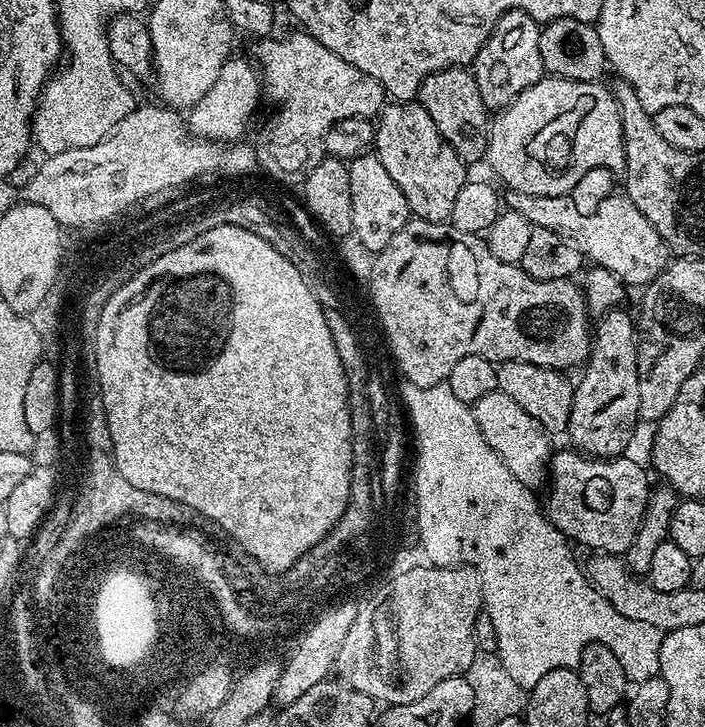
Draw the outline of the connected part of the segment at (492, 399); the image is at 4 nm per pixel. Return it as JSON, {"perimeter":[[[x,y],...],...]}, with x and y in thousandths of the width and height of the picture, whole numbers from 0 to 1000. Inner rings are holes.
{"perimeter":[[[708,536],[678,547],[670,568],[678,580],[678,591],[684,591],[684,602],[689,602],[695,619],[701,619],[701,624],[706,624],[712,635],[718,635],[718,646],[723,646],[723,652],[729,652],[729,657],[735,657],[735,663],[740,663],[748,671],[770,673],[786,615],[777,607],[782,605],[779,596],[773,594],[769,585],[752,575],[752,569],[746,569],[746,564],[740,564],[740,558],[729,553],[729,547],[722,547]]]}

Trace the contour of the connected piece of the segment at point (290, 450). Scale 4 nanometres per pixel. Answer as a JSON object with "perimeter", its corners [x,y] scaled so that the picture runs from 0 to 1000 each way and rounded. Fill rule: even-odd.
{"perimeter":[[[304,311],[190,376],[145,421],[136,457],[139,531],[143,534],[150,580],[156,586],[159,630],[173,657],[196,669],[196,674],[213,674],[248,688],[267,688],[267,693],[289,699],[294,710],[306,710],[318,726],[335,732],[335,739],[346,743],[346,754],[369,765],[369,772],[380,776],[380,781],[403,781],[403,776],[410,776],[414,765],[437,754],[443,743],[458,744],[494,699],[499,662],[494,527],[464,443],[434,380],[394,349],[383,333],[366,327],[366,322],[355,322],[355,316],[343,316],[343,311]]]}

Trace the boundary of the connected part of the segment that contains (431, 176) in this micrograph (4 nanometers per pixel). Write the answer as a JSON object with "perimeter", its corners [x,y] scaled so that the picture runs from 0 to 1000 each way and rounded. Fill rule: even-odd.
{"perimeter":[[[550,140],[539,150],[532,166],[533,195],[530,213],[559,245],[565,261],[576,267],[580,293],[589,301],[630,305],[640,298],[650,261],[661,252],[660,221],[621,184],[616,162],[604,157],[594,140]]]}

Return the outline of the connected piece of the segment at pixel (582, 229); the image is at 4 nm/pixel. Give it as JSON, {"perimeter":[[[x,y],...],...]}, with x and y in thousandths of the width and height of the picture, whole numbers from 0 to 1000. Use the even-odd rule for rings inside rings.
{"perimeter":[[[716,263],[712,270],[719,290],[740,294],[756,314],[797,319],[844,367],[871,376],[887,392],[918,393],[950,362],[950,343],[933,316],[922,311],[922,300],[894,278],[889,267],[862,270],[841,292],[821,292],[810,268],[776,270]]]}

